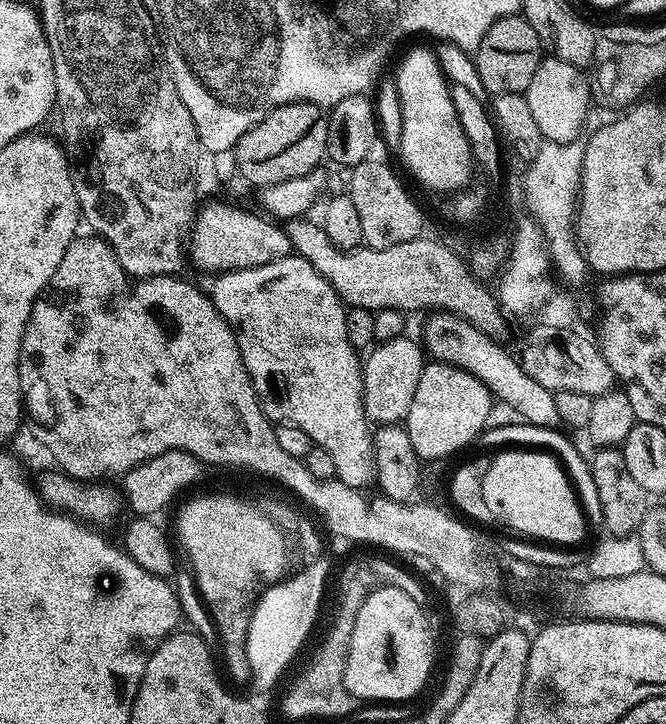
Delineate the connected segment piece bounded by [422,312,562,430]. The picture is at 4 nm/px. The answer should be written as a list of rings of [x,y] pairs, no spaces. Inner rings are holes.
[[[449,312],[429,315],[427,320],[428,325],[424,328],[422,344],[433,361],[454,365],[474,374],[487,386],[488,391],[499,403],[504,402],[525,423],[552,430],[562,426],[554,405],[555,393],[532,380],[513,355],[511,357],[502,347],[495,344],[495,339]]]

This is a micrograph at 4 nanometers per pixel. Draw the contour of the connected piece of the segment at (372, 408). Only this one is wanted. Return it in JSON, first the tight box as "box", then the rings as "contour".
{"box":[363,335,426,425],"contour":[[[403,335],[393,340],[381,340],[363,357],[364,413],[373,425],[407,421],[410,402],[414,402],[414,390],[418,390],[418,378],[422,378],[426,363],[425,349],[417,341],[416,345],[408,339]]]}

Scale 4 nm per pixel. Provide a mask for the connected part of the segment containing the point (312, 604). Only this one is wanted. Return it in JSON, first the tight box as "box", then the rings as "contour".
{"box":[247,557,330,694],"contour":[[[315,557],[300,571],[261,593],[247,634],[247,658],[251,666],[248,686],[256,694],[266,694],[277,684],[314,626],[330,572],[329,562],[322,557]]]}

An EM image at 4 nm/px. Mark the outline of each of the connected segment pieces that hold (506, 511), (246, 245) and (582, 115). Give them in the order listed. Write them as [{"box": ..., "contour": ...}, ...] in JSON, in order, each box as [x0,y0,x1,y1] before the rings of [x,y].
[{"box":[482,450,586,546],"contour":[[[504,450],[499,454],[501,456],[491,457],[490,470],[486,470],[486,478],[482,478],[482,498],[486,498],[492,520],[501,520],[506,527],[516,531],[513,533],[536,542],[547,542],[552,546],[576,546],[586,529],[584,509],[580,507],[576,489],[572,487],[572,481],[560,460],[544,450]]]},{"box":[190,204,293,274],"contour":[[[208,204],[199,209],[190,233],[190,260],[204,272],[219,274],[235,268],[253,268],[293,255],[290,238],[271,219],[262,220],[228,204]]]},{"box":[524,55,594,144],"contour":[[[545,55],[541,59],[538,70],[534,70],[534,78],[530,78],[530,86],[524,93],[526,102],[530,102],[530,111],[538,122],[538,130],[542,130],[545,141],[553,140],[559,144],[569,144],[581,139],[580,131],[588,120],[588,107],[594,104],[594,88],[586,77],[585,69],[570,66],[570,62],[562,62],[557,56]]]}]

